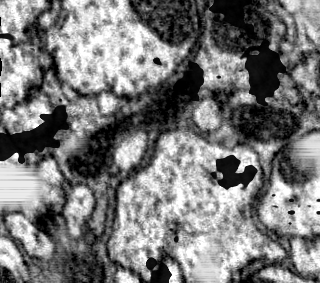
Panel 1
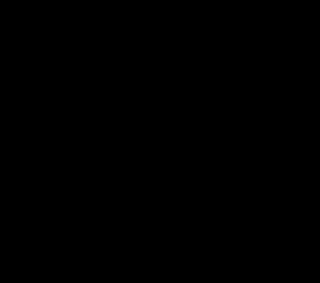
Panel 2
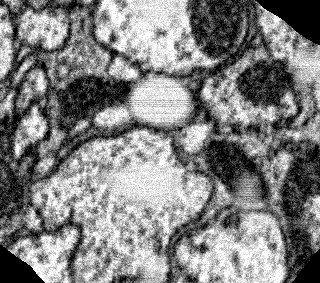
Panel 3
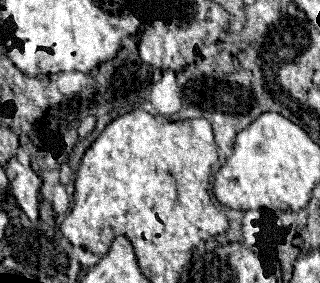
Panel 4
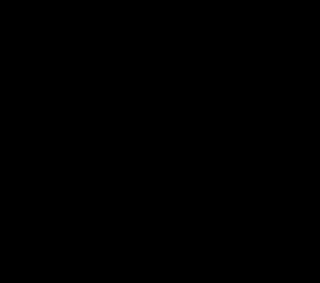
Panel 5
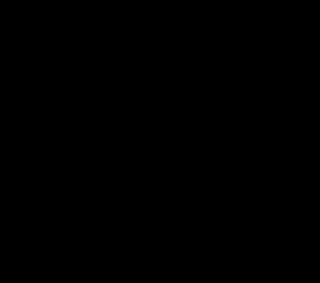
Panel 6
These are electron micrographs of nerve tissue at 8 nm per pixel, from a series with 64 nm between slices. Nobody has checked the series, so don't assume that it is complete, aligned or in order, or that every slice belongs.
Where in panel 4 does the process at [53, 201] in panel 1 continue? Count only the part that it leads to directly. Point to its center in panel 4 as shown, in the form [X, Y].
[3, 141]

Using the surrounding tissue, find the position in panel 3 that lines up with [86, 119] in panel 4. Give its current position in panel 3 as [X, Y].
[116, 111]

